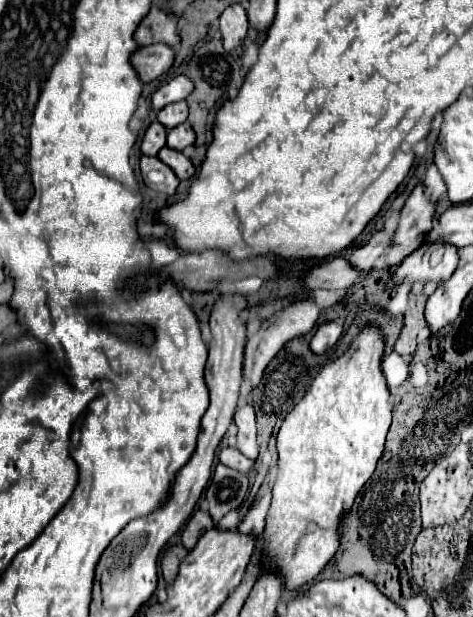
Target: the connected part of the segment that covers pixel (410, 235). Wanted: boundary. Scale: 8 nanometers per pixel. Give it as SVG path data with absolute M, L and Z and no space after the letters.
M419 183L405 201L401 221L393 237L393 247L383 257L389 267L395 267L397 263L401 263L401 259L405 259L411 251L419 247L423 235L433 229L433 215L435 201L431 201L425 193L425 183Z

